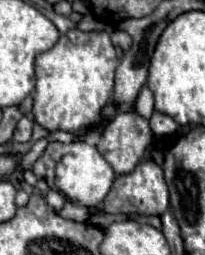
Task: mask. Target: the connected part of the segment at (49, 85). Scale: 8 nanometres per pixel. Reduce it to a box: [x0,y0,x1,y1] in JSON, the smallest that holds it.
[34,29,118,133]

